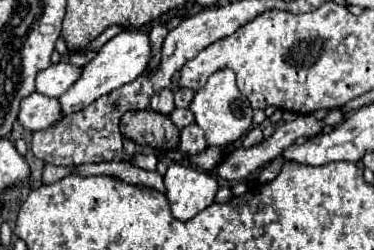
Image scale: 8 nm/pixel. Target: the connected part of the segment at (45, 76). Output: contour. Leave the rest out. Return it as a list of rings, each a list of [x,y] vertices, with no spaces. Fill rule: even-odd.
[[[61,61],[57,65],[49,65],[47,69],[39,71],[35,79],[35,91],[47,97],[61,97],[81,75],[81,67],[69,65]]]

